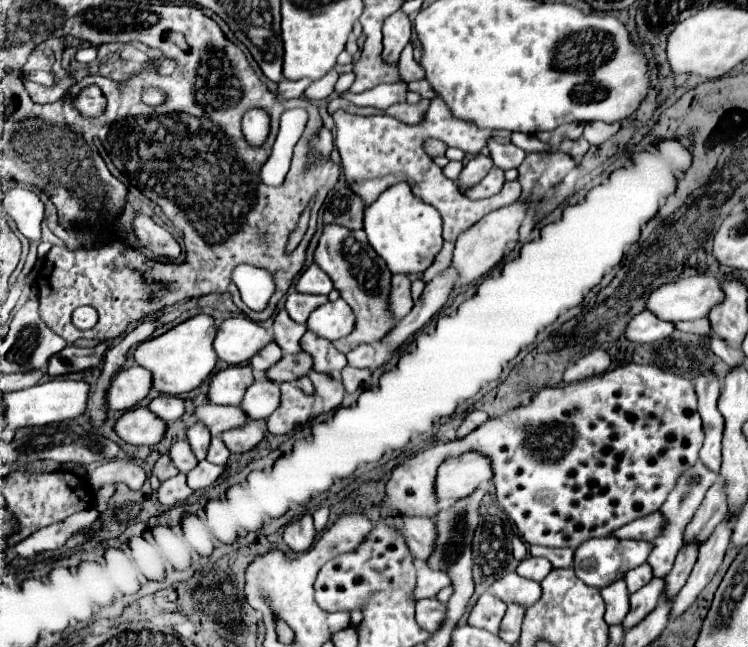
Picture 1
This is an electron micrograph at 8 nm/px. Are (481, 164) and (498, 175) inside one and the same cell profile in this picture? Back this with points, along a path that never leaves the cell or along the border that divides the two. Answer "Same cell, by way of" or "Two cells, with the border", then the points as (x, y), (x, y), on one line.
Two cells, with the border (465, 194), (469, 189), (472, 189), (474, 186), (477, 186), (488, 175), (488, 172), (490, 171), (490, 168), (492, 168), (493, 165)

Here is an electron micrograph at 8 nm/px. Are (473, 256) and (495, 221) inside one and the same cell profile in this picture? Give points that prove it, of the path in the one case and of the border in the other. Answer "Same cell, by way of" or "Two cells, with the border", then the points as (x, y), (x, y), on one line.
Same cell, by way of (480, 239)

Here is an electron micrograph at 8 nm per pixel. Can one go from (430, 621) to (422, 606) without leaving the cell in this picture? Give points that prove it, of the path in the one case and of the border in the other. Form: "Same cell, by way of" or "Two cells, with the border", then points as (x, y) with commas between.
Same cell, by way of (423, 615)

